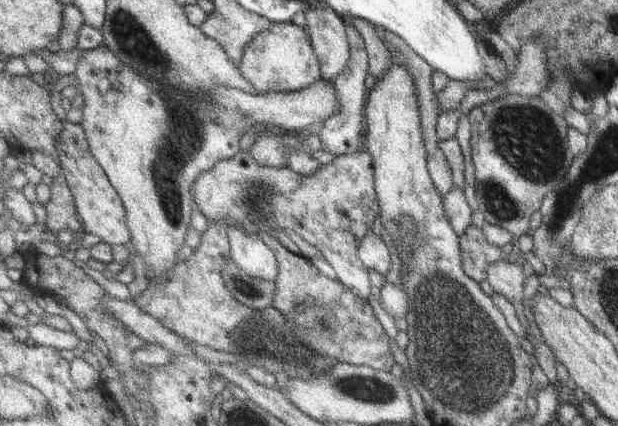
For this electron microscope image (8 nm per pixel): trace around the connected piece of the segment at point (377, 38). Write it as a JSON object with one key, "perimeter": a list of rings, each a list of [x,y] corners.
{"perimeter":[[[351,17],[348,21],[352,26],[355,26],[355,28],[361,32],[361,36],[365,38],[365,46],[370,60],[371,76],[373,76],[374,80],[381,81],[381,77],[383,77],[383,75],[387,73],[387,69],[393,65],[393,60],[391,60],[389,47],[385,45],[381,35],[377,32],[379,27],[359,17]]]}

